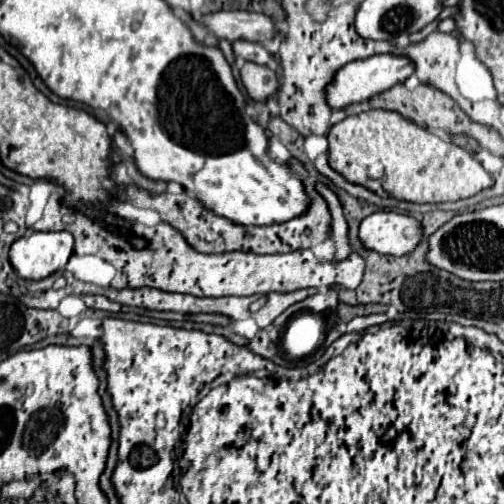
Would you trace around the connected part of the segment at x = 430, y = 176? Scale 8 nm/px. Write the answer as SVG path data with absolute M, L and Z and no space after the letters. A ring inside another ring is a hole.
M370 109L358 115L350 115L344 121L332 125L326 137L330 143L328 147L330 167L340 175L344 175L344 179L348 179L350 183L362 185L380 197L394 197L410 203L444 203L444 201L458 201L472 197L478 191L488 189L492 185L492 177L484 171L480 161L476 161L468 149L442 141L440 137L410 123L400 113L394 111Z

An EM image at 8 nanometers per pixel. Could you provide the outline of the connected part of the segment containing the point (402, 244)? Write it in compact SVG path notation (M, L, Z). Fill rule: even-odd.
M378 211L360 223L358 239L364 249L400 257L418 245L422 239L422 225L404 213Z

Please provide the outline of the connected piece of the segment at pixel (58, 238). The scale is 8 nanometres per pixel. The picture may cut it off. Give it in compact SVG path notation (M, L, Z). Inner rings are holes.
M34 231L30 237L20 237L12 243L10 263L22 279L40 281L66 267L72 247L74 239L68 231Z

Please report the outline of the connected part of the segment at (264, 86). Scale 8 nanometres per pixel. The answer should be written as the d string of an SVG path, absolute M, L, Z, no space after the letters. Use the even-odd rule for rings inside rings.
M244 63L242 83L254 101L266 101L278 89L278 77L272 69L258 63Z

